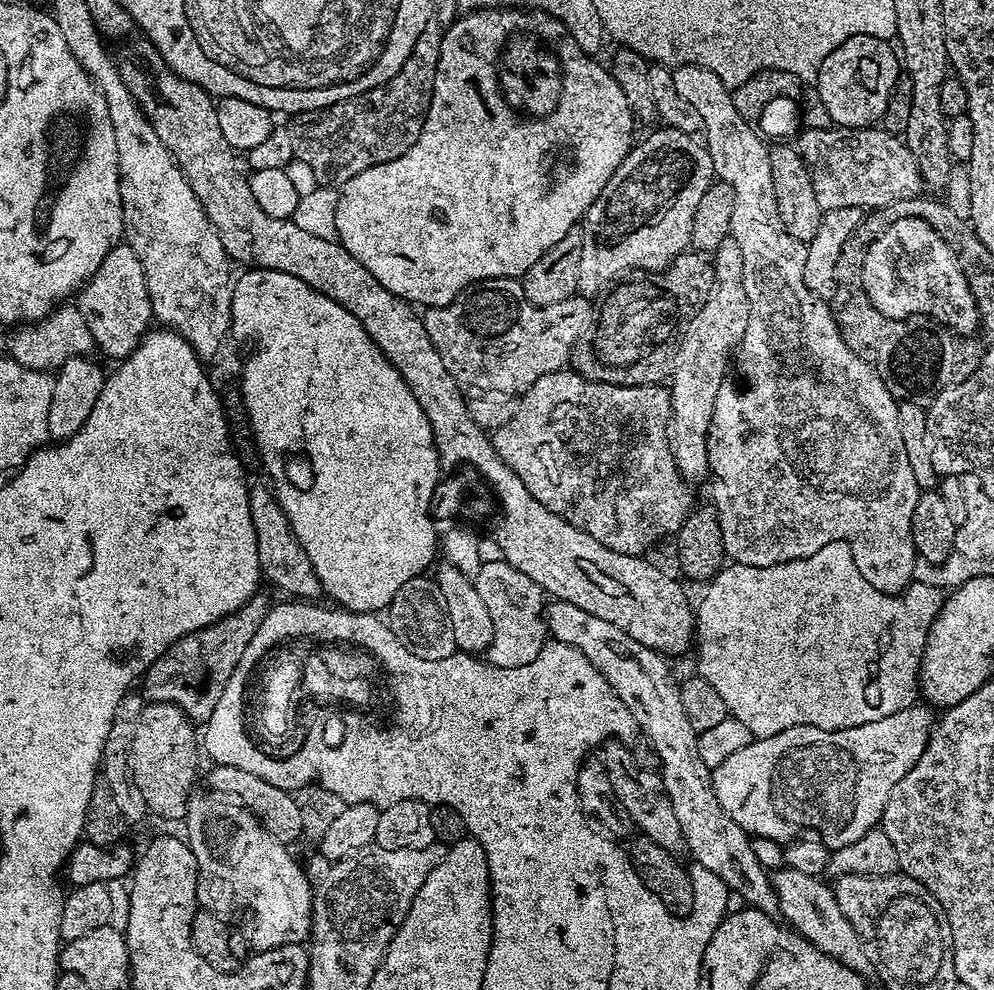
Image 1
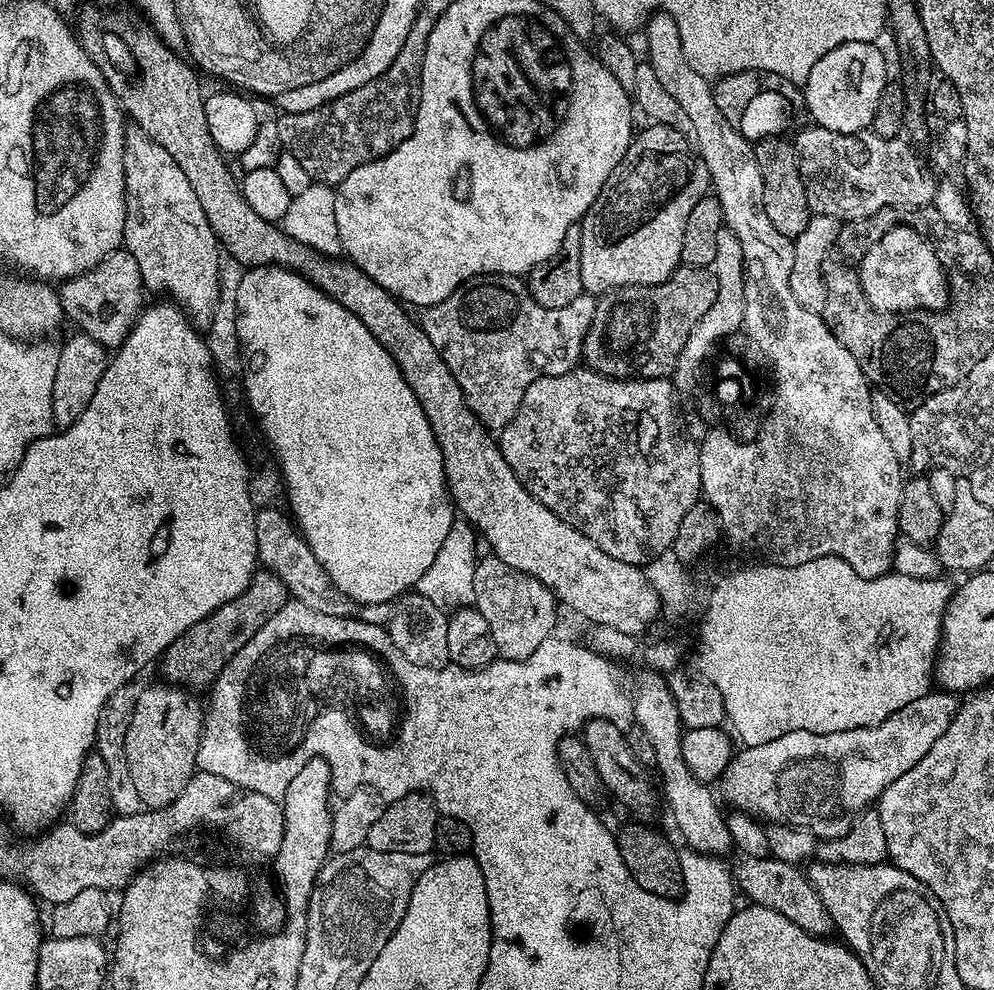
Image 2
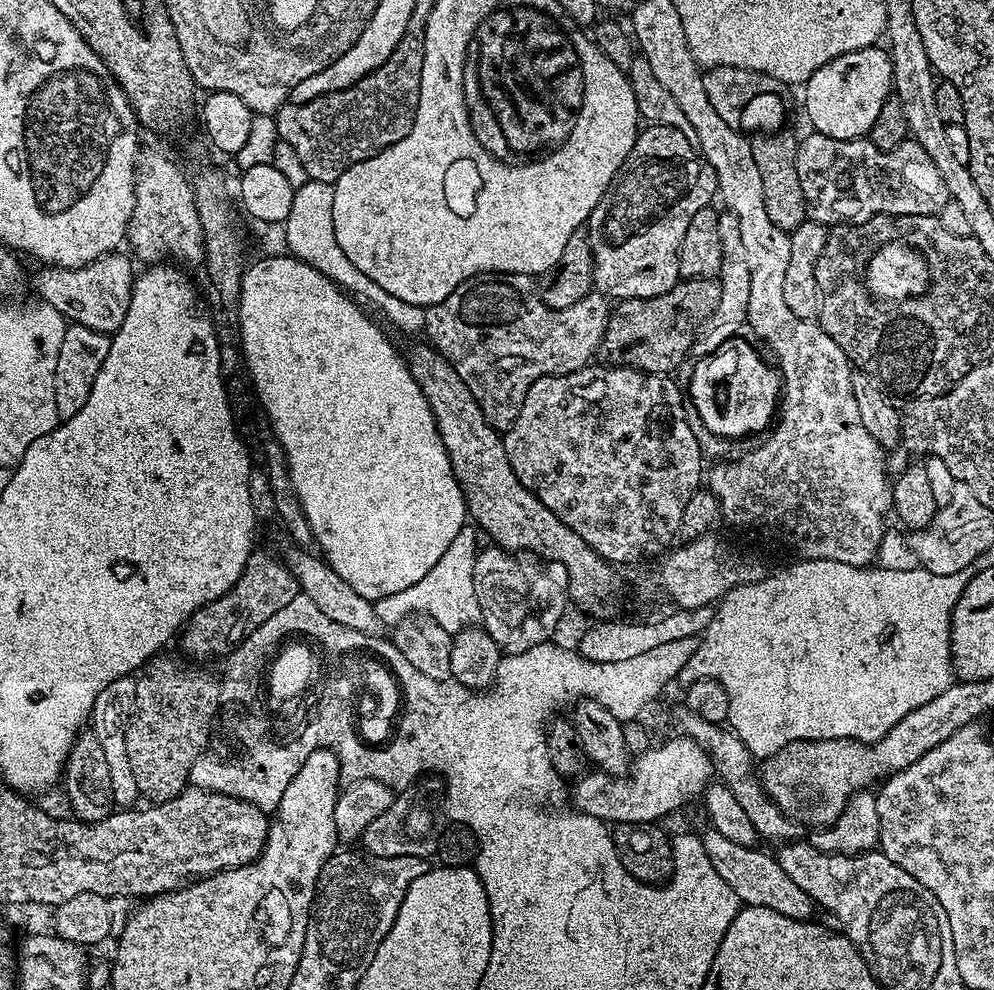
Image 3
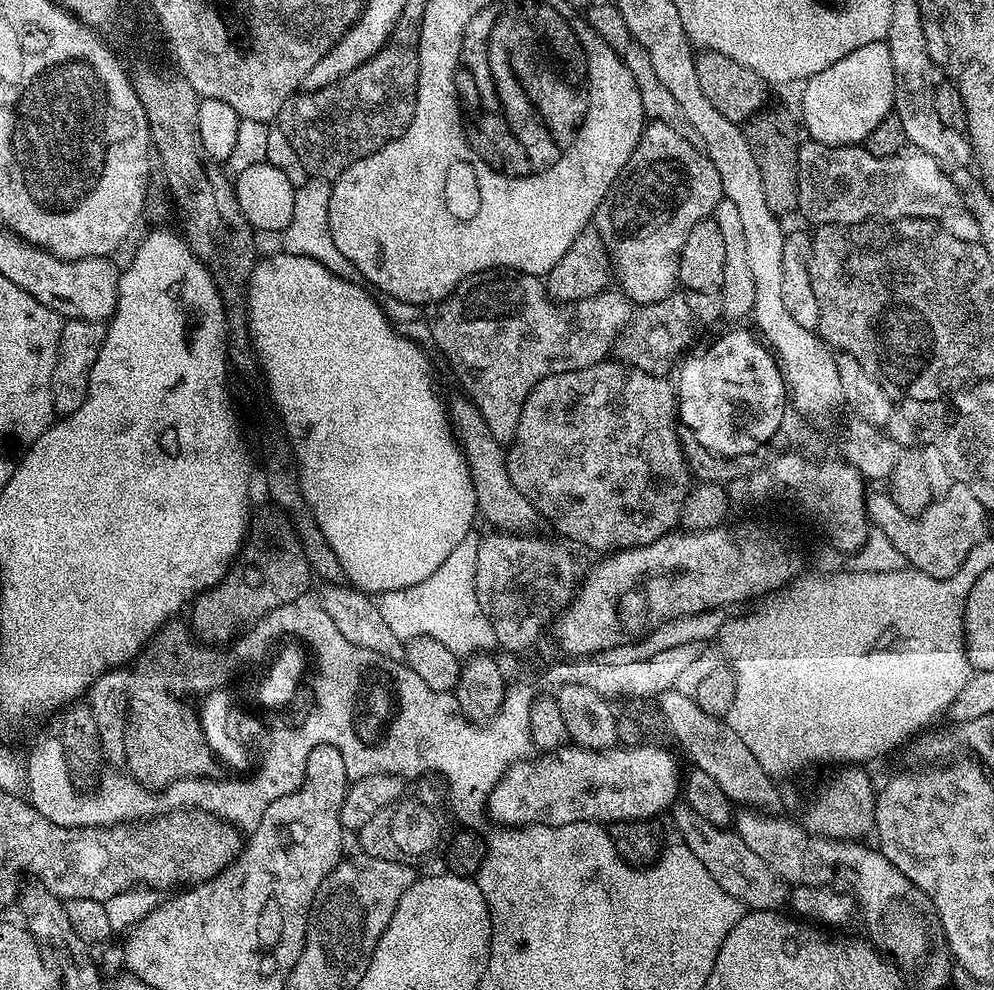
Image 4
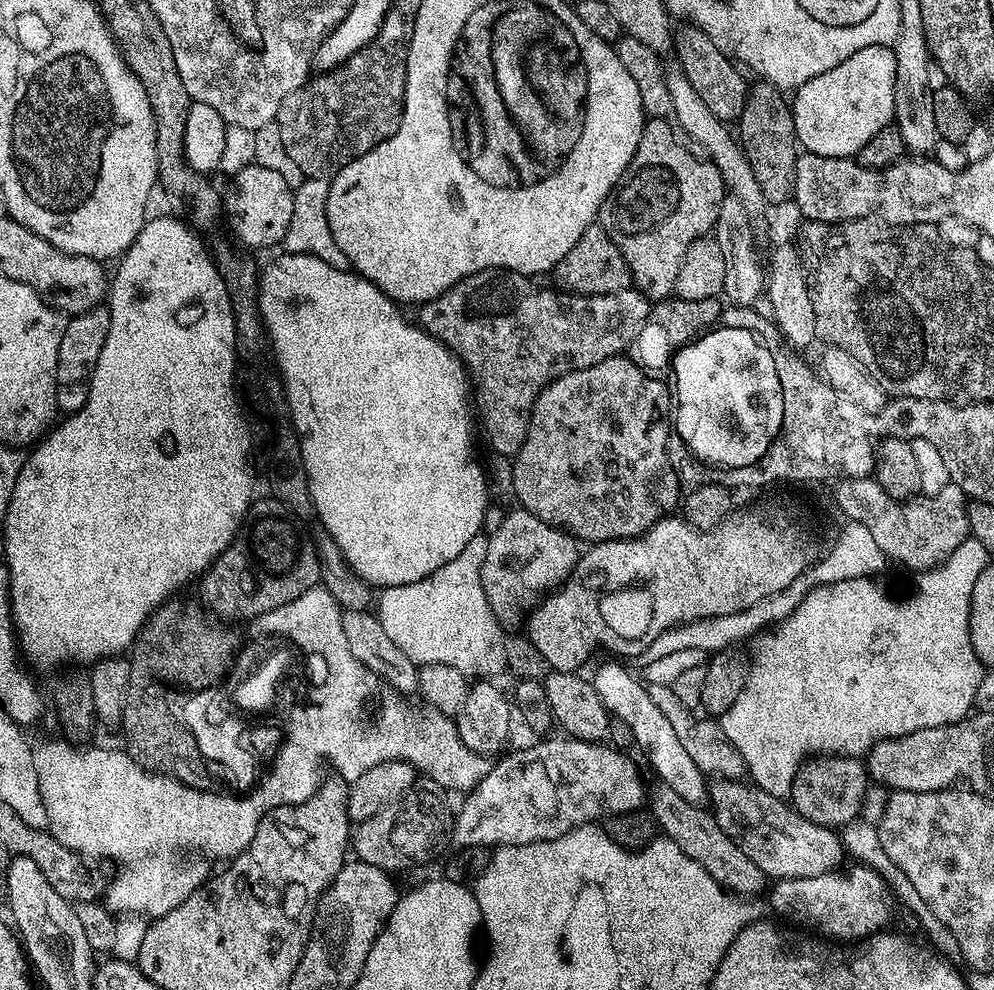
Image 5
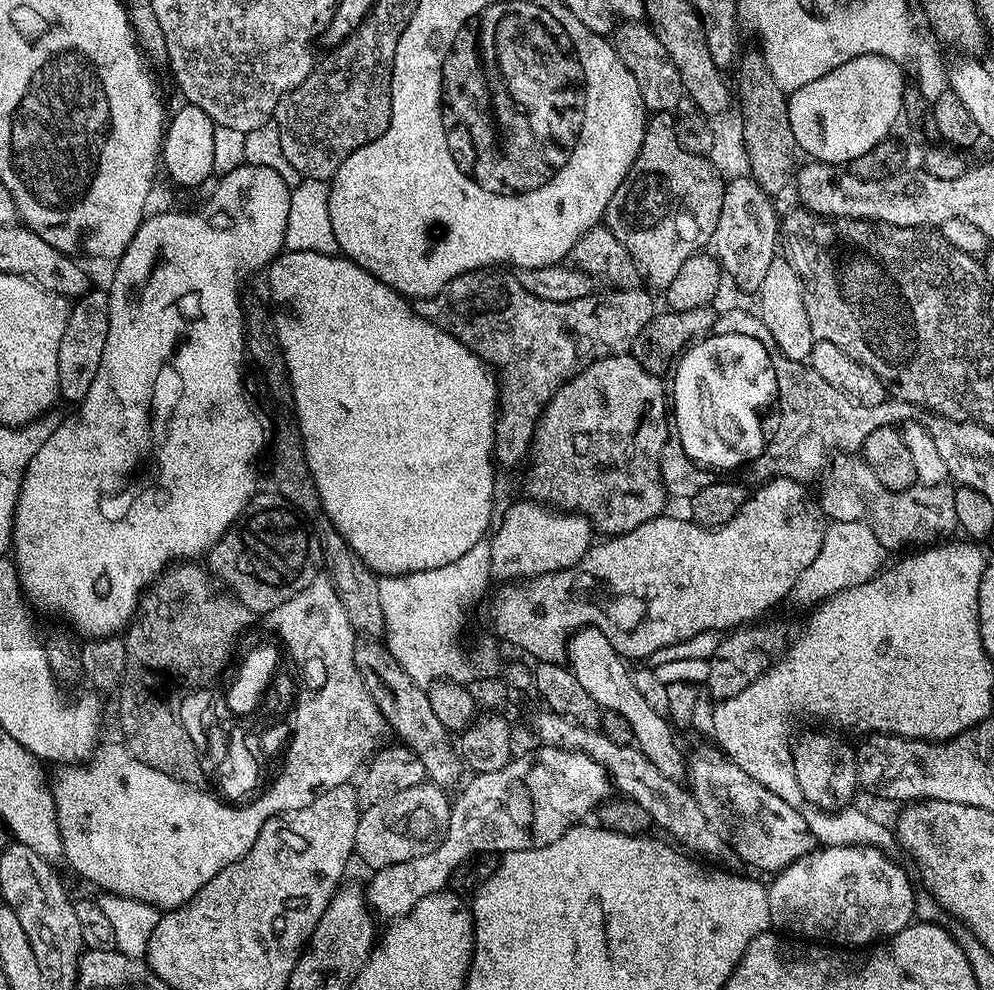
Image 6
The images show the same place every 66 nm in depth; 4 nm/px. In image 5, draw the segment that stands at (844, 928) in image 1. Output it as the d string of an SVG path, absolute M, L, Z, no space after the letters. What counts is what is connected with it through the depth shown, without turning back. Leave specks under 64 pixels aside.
M657 787L650 792L650 811L659 831L673 840L682 854L694 858L694 862L698 862L698 866L702 866L702 870L706 870L706 874L710 874L710 878L714 878L723 888L738 896L756 898L766 883L762 870L742 852L734 839L716 825L713 817L703 807L686 802L670 788Z

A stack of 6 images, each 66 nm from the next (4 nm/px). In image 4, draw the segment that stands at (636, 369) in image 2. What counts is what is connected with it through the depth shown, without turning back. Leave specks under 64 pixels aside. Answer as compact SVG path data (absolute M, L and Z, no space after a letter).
M677 290L670 293L662 302L643 305L633 315L631 322L612 345L611 355L621 364L649 372L651 376L664 376L672 363L681 359L680 351L716 319L721 319L723 302L721 293L689 292Z

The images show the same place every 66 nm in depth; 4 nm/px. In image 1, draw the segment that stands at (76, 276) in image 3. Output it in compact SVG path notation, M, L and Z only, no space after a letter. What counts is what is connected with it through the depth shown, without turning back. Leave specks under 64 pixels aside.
M126 242L116 244L110 254L102 258L102 266L98 266L96 273L80 289L74 303L86 326L90 326L96 348L108 356L117 356L116 358L129 356L148 335L148 323L153 323L154 320L142 262L138 262L138 254L134 254L134 250Z

